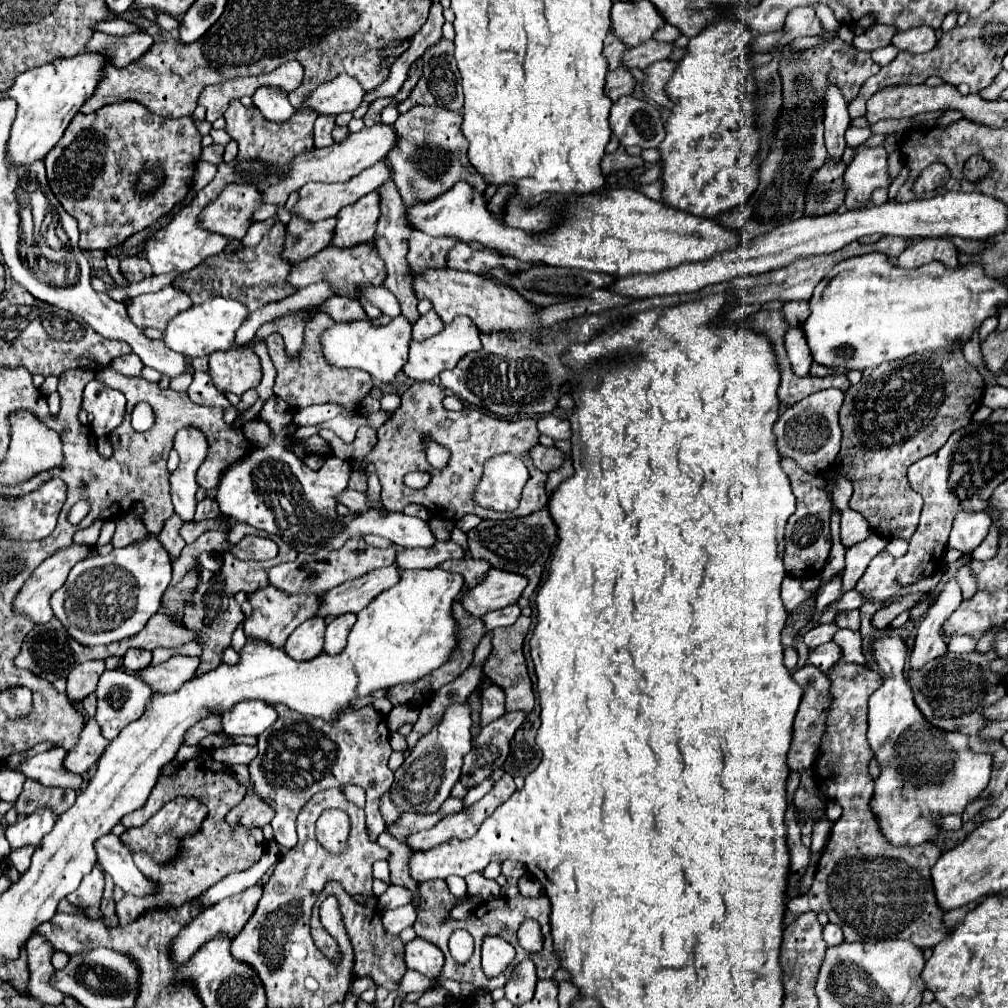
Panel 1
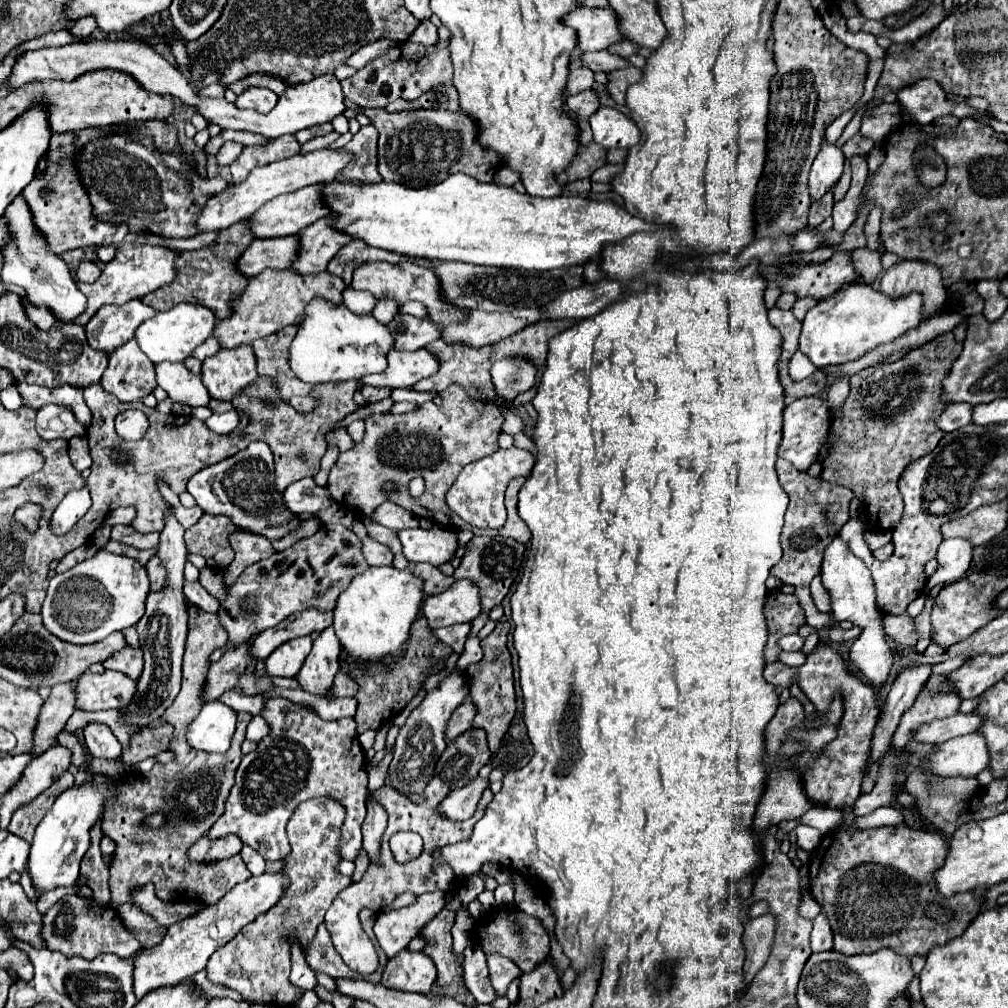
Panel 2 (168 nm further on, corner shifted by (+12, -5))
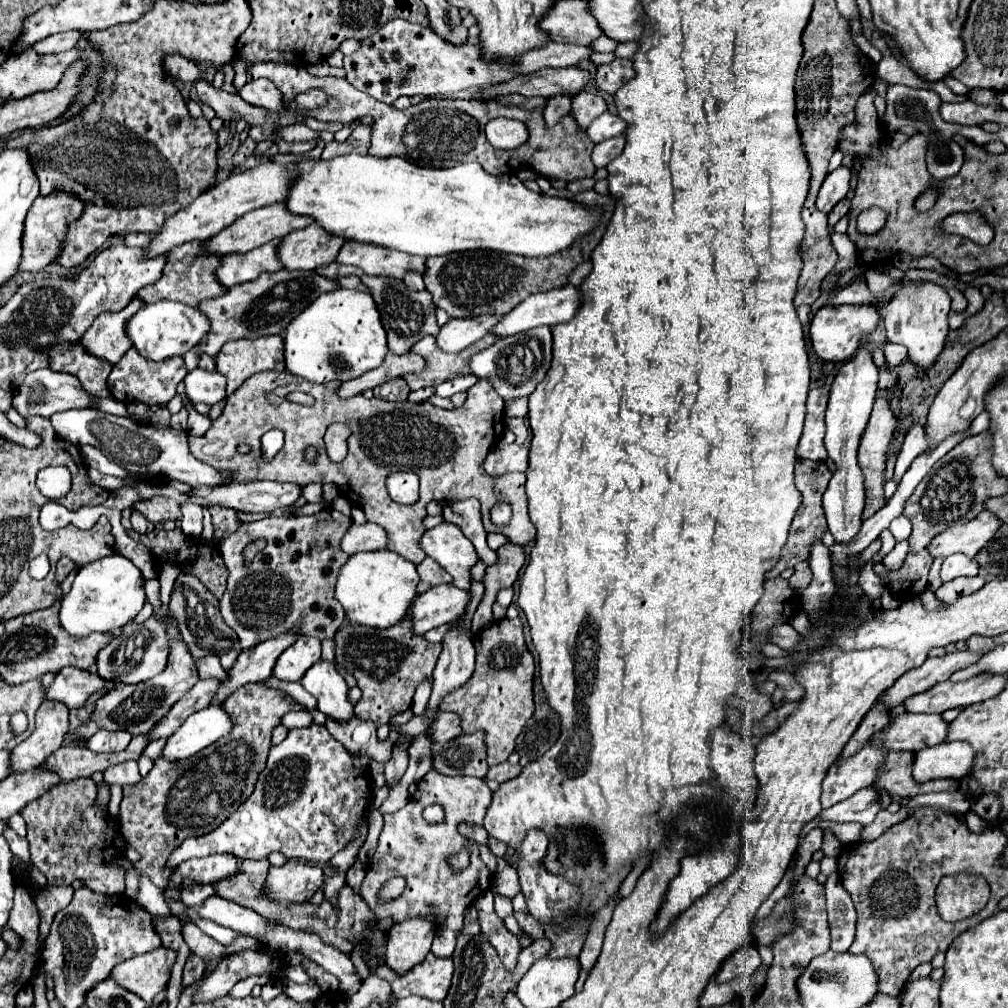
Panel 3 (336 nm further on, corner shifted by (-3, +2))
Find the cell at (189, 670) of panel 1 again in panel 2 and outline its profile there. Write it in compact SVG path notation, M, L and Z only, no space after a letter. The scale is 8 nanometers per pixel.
M105 670L103 674L83 672L75 680L75 710L95 712L127 706L135 696L135 686L131 678L121 672Z

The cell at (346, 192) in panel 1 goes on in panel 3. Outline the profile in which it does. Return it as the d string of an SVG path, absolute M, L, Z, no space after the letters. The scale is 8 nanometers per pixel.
M274 203L274 205L266 205L260 209L254 209L250 213L246 213L244 217L240 217L238 221L234 221L230 227L226 227L224 231L220 231L216 237L212 237L208 241L208 251L210 253L218 253L218 255L228 255L228 253L246 253L250 249L256 249L276 237L286 237L296 229L304 229L306 225L314 223L312 217L308 215L296 215L292 213L284 203Z

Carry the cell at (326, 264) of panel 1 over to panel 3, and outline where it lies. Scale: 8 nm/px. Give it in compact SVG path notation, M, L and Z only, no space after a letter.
M280 269L274 273L262 273L258 279L230 287L222 297L200 303L200 311L208 313L212 329L208 339L200 343L200 351L218 355L224 343L236 339L256 339L262 335L282 335L286 327L298 317L318 295L338 289L336 279L326 279L316 271L288 271Z

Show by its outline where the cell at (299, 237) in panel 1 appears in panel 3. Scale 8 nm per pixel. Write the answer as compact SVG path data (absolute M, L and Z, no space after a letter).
M274 239L268 245L256 247L248 253L232 253L222 259L222 265L218 267L218 279L220 283L232 287L238 283L246 283L256 279L264 271L280 271L282 263L278 257L278 247L282 239Z

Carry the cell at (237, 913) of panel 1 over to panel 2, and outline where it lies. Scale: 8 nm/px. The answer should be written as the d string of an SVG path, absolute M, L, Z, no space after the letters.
M265 872L261 876L253 876L251 880L241 882L231 892L227 892L221 902L213 906L205 906L197 916L169 926L169 932L163 938L163 942L149 950L143 950L135 960L133 994L137 996L137 1000L141 1000L147 992L153 992L157 988L177 986L189 976L193 976L195 972L203 970L209 956L217 948L225 946L233 936L237 936L237 932L241 932L245 924L253 922L257 916L273 908L273 904L277 904L285 894L287 886L289 886L289 878L283 872L277 874Z

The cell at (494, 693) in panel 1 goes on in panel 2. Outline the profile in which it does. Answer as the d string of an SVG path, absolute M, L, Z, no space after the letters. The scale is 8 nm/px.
M467 700L463 702L455 712L453 716L449 718L449 728L447 728L447 742L453 742L457 736L461 736L463 732L467 732L471 728L471 722L475 718L475 706Z

